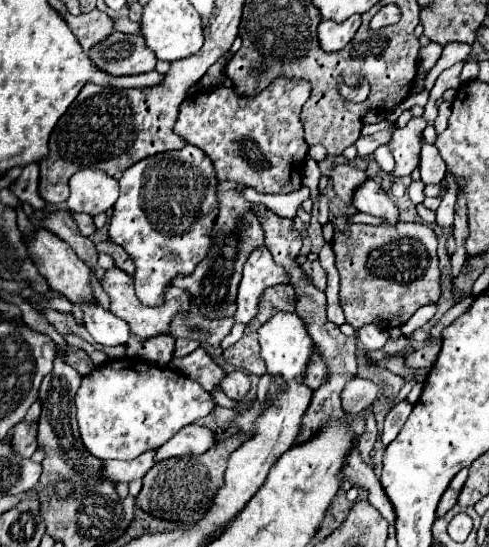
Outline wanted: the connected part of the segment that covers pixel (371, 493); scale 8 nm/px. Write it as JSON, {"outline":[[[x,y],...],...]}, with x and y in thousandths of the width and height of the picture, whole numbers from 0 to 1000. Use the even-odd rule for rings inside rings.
{"outline":[[[722,815],[706,837],[706,852],[701,852],[701,870],[710,878],[718,878],[730,892],[742,892],[751,899],[751,914],[759,925],[767,925],[783,947],[796,954],[796,962],[808,958],[808,943],[800,936],[800,918],[791,918],[791,907],[783,903],[779,881],[771,878],[771,870],[763,867],[763,859],[738,841],[730,819]]]}

